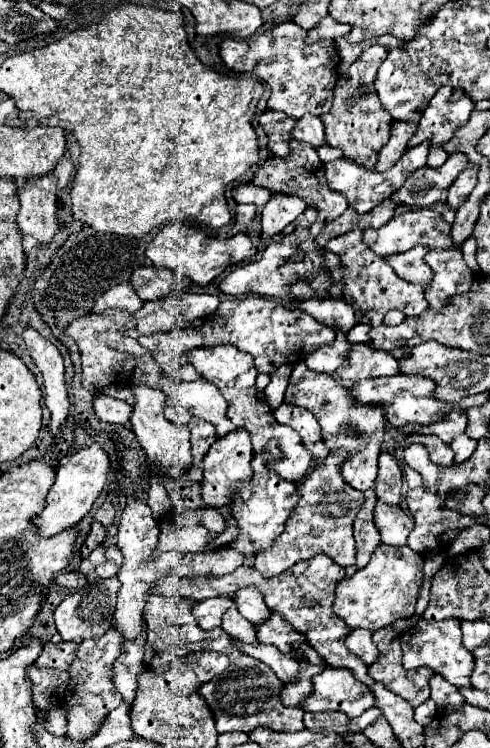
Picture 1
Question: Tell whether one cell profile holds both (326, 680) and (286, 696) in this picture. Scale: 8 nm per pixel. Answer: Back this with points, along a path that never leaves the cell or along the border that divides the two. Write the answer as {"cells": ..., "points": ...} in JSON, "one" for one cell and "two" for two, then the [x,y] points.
{"cells":"two","points":[[304,707],[306,698],[311,693],[313,693],[313,677],[316,674],[321,673],[321,671],[326,667],[326,665]]}

